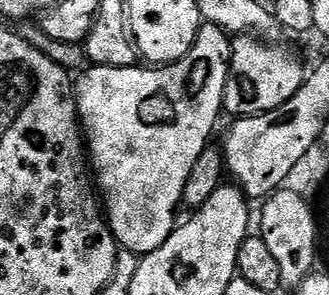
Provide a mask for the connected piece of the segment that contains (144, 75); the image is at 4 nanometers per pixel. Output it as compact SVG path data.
M205 22L197 33L191 52L178 62L160 68L146 68L141 64L123 68L90 65L89 71L81 79L76 79L79 126L103 199L103 213L122 251L130 250L136 256L155 252L155 248L162 246L178 225L177 206L182 205L187 176L191 176L195 160L199 160L205 147L210 145L212 138L209 137L217 126L217 117L223 114L232 51L230 35L223 28Z

